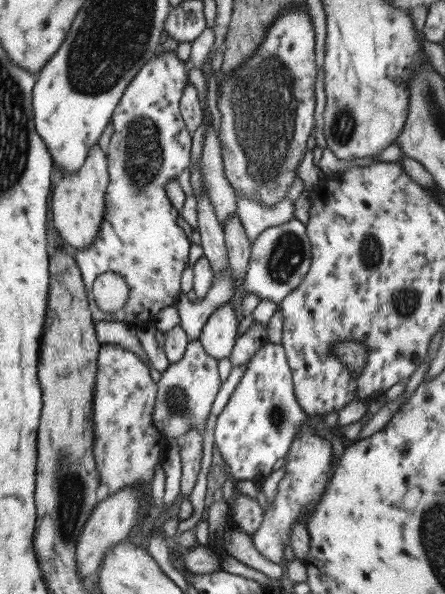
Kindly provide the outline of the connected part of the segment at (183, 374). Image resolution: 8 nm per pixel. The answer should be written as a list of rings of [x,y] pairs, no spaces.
[[[198,340],[188,341],[183,356],[173,364],[168,363],[167,369],[160,374],[155,384],[155,403],[152,410],[155,430],[165,439],[178,441],[190,428],[203,435],[205,420],[221,384],[217,361],[203,350]]]

